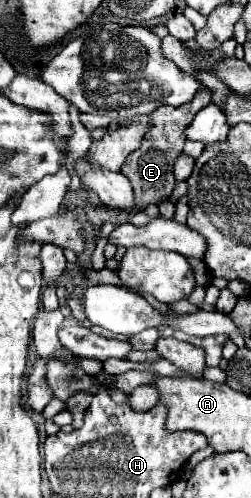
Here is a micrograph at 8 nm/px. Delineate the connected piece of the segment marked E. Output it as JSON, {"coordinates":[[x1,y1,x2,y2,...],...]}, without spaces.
{"coordinates":[[202,85,198,89,198,95,194,95,194,99,182,107,166,107,166,109,158,109,150,113,152,125,146,131,142,145,132,151,126,157,126,163,122,167,122,173,130,179,134,193,138,195,138,207,146,207,150,203,158,203,162,197,168,197,176,185,172,169,174,169,174,161,180,157,182,147,184,147,184,139,182,139,182,131,192,123,194,115,204,109,212,99,212,89,208,89,206,85]]}

